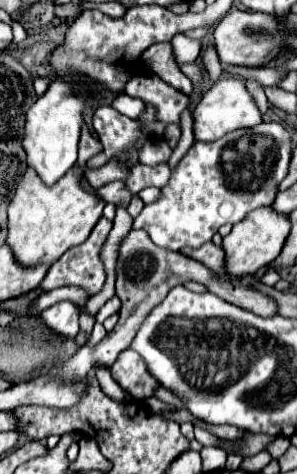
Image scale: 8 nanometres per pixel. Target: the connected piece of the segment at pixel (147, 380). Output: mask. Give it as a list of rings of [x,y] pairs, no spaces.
[[[131,348],[119,354],[115,364],[111,366],[111,374],[113,374],[113,380],[131,398],[137,398],[137,400],[147,400],[159,388],[157,380],[149,376],[149,370],[145,368],[145,362],[141,360],[141,356],[137,356],[137,352],[133,352]]]

